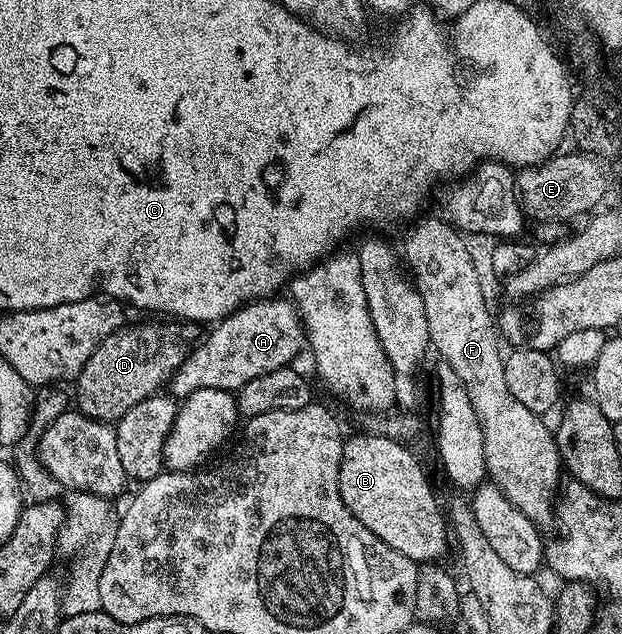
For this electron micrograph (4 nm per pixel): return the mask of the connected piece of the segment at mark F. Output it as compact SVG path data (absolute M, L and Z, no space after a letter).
M418 216L412 222L414 225L406 231L405 242L399 249L423 299L430 346L434 350L437 348L440 360L449 365L451 371L455 371L455 375L459 375L467 391L467 399L479 419L479 427L483 433L485 472L488 480L497 485L499 491L507 495L507 499L511 499L511 503L515 503L515 507L519 507L523 515L527 515L527 519L534 521L538 527L544 526L544 521L554 520L555 502L558 500L559 486L563 481L563 466L554 430L550 426L548 429L538 414L527 411L527 407L523 407L523 403L519 403L519 399L515 399L515 395L507 391L505 357L497 346L499 333L495 328L495 317L494 314L493 317L489 314L489 309L485 306L485 289L481 286L481 273L473 262L472 251L465 246L466 238L453 226L441 220L440 216L420 217Z

